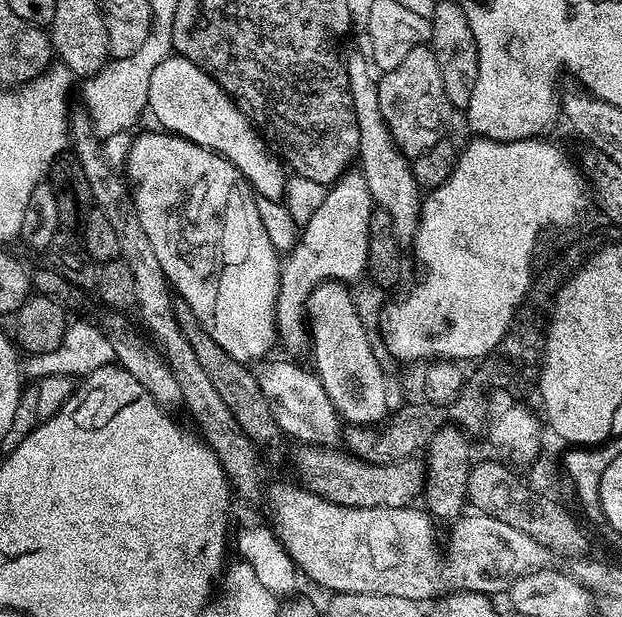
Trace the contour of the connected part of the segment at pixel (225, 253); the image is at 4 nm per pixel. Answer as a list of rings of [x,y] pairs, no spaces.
[[[153,130],[133,136],[124,175],[134,196],[136,217],[140,217],[144,233],[148,233],[148,242],[160,260],[166,281],[181,299],[192,305],[192,313],[196,313],[200,325],[208,329],[212,341],[216,341],[224,353],[247,365],[253,364],[253,359],[265,360],[269,356],[266,354],[276,347],[278,338],[276,297],[280,255],[272,241],[268,241],[268,233],[264,233],[258,199],[240,169],[223,155],[179,135]]]

